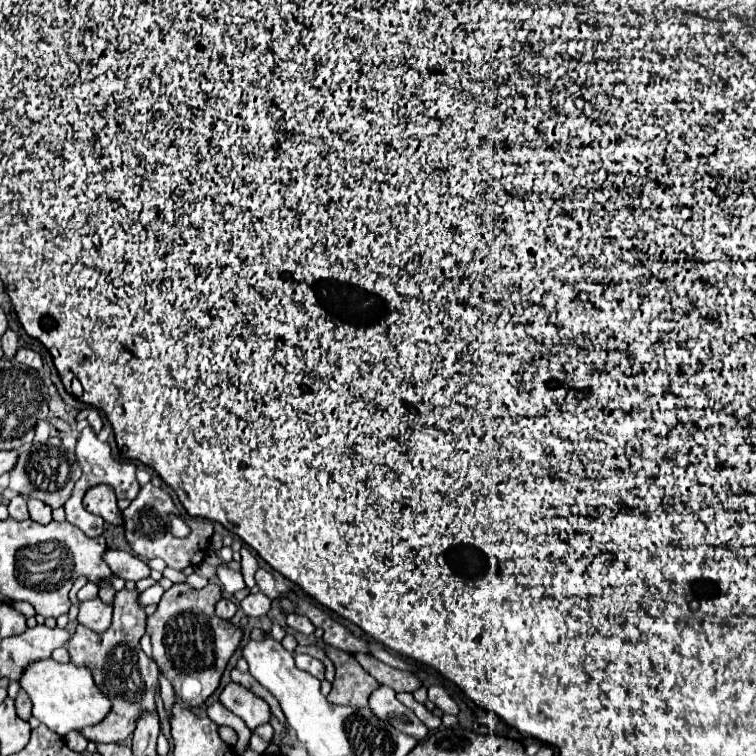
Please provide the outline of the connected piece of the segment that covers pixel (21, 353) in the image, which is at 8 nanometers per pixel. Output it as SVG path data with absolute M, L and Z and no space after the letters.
M18 350L18 354L14 356L20 364L32 368L32 370L40 370L42 368L42 358L40 354L36 354L34 350Z

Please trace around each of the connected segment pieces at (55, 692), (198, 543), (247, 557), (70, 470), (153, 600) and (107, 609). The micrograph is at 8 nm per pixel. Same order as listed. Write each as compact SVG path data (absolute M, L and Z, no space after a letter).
M52 658L34 662L24 670L20 678L20 686L22 690L28 692L34 704L32 716L38 718L42 724L46 724L58 736L66 736L68 732L82 730L86 726L94 726L100 720L104 720L104 716L108 716L108 712L112 710L112 702L108 700L108 696L104 696L100 688L96 688L96 682L92 680L92 672L72 662L60 664Z
M146 484L140 488L138 496L130 502L130 506L122 512L124 516L124 534L126 534L126 542L132 546L132 550L140 556L140 558L162 558L168 566L174 566L178 570L190 568L194 566L194 556L200 552L200 562L206 558L208 554L208 542L212 536L212 522L204 520L204 518L186 518L186 524L190 526L190 534L186 538L176 538L172 536L172 530L168 528L168 514L178 516L178 510L170 498L168 492L164 492L162 488L156 488L154 484Z
M246 546L240 550L240 554L242 554L242 576L244 576L244 582L246 582L246 588L254 588L256 586L254 574L258 570L258 562L256 562L256 558L250 554L250 550Z
M52 438L52 440L48 440L48 444L46 442L32 444L32 448L24 450L20 454L16 468L10 472L10 490L18 492L22 496L38 498L44 504L48 504L50 508L60 508L72 496L74 484L78 482L80 476L82 476L82 470L80 470L76 456L72 452L64 450L60 446L58 438Z
M154 584L152 588L148 588L148 590L144 590L144 592L140 594L140 600L144 602L144 606L148 606L148 604L158 604L160 598L162 598L162 594L164 594L164 588L162 588L160 584Z
M98 596L86 602L80 602L80 614L78 614L78 622L86 628L92 628L96 632L104 632L110 626L110 618L112 618L112 606L104 604Z

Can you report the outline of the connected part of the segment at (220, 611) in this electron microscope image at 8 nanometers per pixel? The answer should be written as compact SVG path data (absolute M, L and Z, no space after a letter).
M224 598L224 600L220 600L220 602L216 604L216 614L218 614L220 618L224 618L224 620L230 620L230 618L236 614L236 604L234 604L232 600Z

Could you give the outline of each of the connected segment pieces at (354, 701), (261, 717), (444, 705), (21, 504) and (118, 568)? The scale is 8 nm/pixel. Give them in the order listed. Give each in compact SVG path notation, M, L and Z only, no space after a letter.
M326 646L326 654L336 666L336 678L332 682L328 702L350 704L354 708L366 706L370 692L376 690L380 684L356 662L352 654L342 652L334 646Z
M230 682L222 690L220 702L230 712L234 712L236 716L240 716L250 730L254 730L260 724L266 724L270 720L270 716L272 716L270 714L270 706L262 698L258 698L248 688L244 688L240 684L234 684L234 682Z
M430 686L428 688L428 700L432 700L440 710L446 714L458 714L458 704L450 698L450 694L442 686Z
M16 496L16 498L10 500L8 512L10 512L10 516L16 518L16 520L28 520L28 518L30 518L28 508L26 508L26 500L24 500L22 496Z
M106 550L104 552L104 562L110 566L110 570L124 578L124 580L142 580L142 578L148 578L150 576L150 568L144 560L128 554L128 552L122 552L122 550Z

